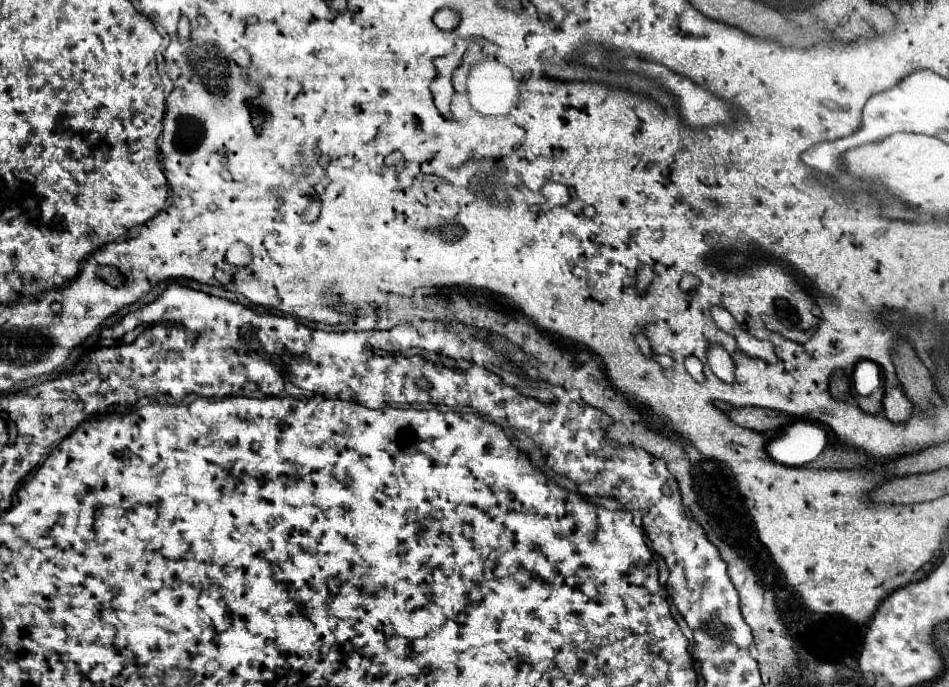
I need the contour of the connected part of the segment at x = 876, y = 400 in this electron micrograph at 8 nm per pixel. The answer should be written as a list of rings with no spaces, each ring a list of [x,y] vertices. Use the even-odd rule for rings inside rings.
[[[879,386],[873,394],[869,394],[869,396],[859,396],[859,394],[855,394],[855,400],[857,400],[857,404],[861,406],[861,410],[865,410],[865,412],[869,412],[869,414],[879,414],[881,412],[881,408],[883,408],[883,394],[885,394],[885,386]]]

